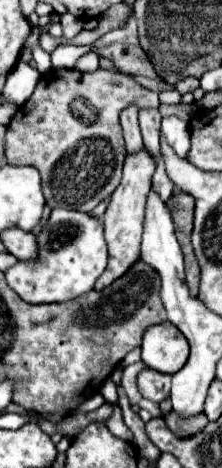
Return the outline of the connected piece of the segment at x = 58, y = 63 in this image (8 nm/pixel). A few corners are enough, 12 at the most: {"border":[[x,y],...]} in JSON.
{"border":[[94,44],[58,46],[52,68],[74,68],[76,60],[88,54]]}

